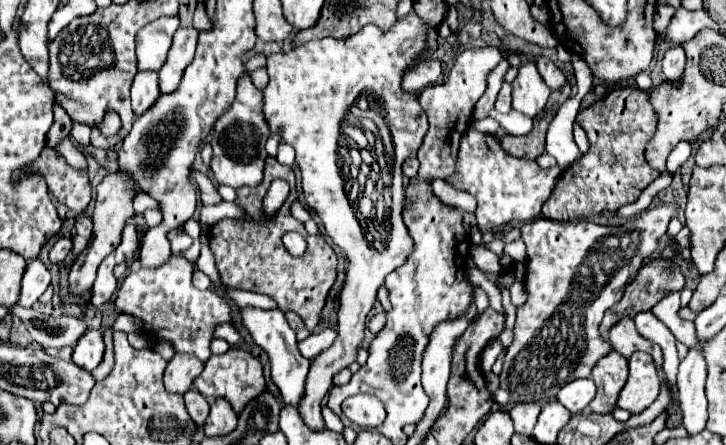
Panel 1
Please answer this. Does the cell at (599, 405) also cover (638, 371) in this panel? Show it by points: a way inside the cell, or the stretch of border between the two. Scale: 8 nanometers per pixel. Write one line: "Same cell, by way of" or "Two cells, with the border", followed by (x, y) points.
Two cells, with the border (616, 407), (617, 400), (619, 399), (619, 394), (623, 391), (623, 386), (625, 386), (625, 384), (627, 383), (627, 378), (629, 377), (628, 359)

